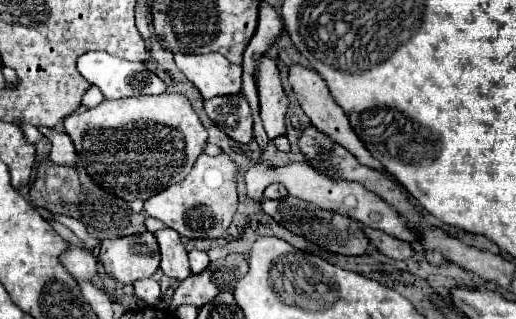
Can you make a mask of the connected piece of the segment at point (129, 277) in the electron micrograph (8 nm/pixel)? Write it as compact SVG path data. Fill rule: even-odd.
M152 232L110 238L102 242L98 260L114 280L132 284L140 278L150 278L158 270L160 248Z

